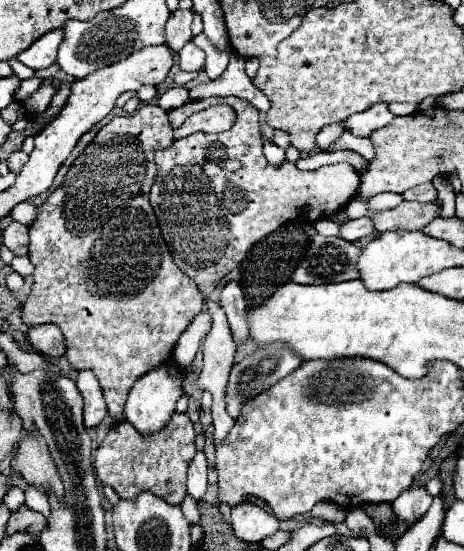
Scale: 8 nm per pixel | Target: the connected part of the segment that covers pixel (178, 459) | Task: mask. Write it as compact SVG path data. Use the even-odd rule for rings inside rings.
M175 414L171 422L155 432L155 434L139 434L127 420L115 424L115 428L109 430L105 440L95 452L95 472L101 484L111 486L123 500L133 500L139 492L153 492L155 496L167 500L167 504L181 504L183 516L191 524L199 524L199 504L195 500L185 498L185 480L187 480L187 468L189 462L195 456L195 432L193 422L187 414Z

